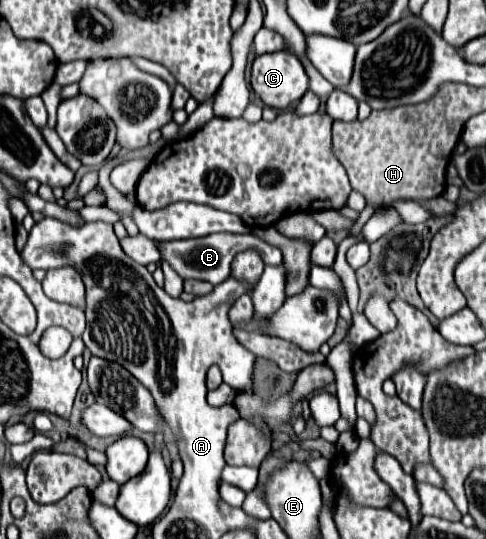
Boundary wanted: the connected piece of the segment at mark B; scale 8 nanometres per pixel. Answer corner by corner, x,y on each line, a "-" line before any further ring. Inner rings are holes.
214,233
214,235
206,235
206,237
198,237
198,239
184,239
184,241
160,243
162,259
166,259
172,265
172,269
182,279
200,279
200,281
206,281
206,283
212,283
212,285
220,285
222,281
226,281
226,277
230,275
230,263
232,263
234,253
246,251
246,249
258,251
266,265
280,265
282,263
280,249
272,247
270,243
266,243
264,239
260,239
254,233
246,233
246,235

